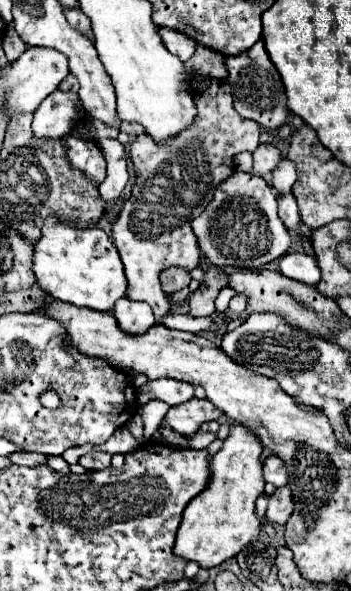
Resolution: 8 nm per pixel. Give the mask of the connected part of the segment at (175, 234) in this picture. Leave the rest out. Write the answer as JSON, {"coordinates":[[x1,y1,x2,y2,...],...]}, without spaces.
{"coordinates":[[212,78,208,90,204,90,204,94,194,94,192,98,198,108,198,114,192,126,188,126,188,130,182,130,176,138,170,138,168,142,164,142,164,146,148,138,148,134,142,134,130,142,130,162,134,164,136,180,134,180,130,198,124,202,122,210,112,222,112,240,120,252,126,278,128,278,126,298,150,304,157,323,170,310,170,302,168,302,168,296,160,288,158,274,170,266,198,266,200,264,202,250,198,246,198,240,192,232,190,222,192,218,196,218,196,214,204,212,204,206,208,206,208,202,212,202,212,194,214,194,212,190,216,190,220,182,224,182,236,172,234,156,246,150,254,152,260,144,258,142,260,124,256,124,254,120,242,118,234,110,232,92,226,80]]}

